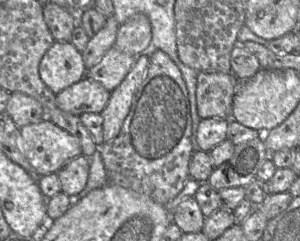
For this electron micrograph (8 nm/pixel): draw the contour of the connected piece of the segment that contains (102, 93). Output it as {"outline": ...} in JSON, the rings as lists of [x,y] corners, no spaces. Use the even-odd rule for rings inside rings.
{"outline":[[[85,76],[56,94],[56,104],[62,111],[77,116],[84,113],[101,114],[110,95],[111,92],[101,83]]]}

